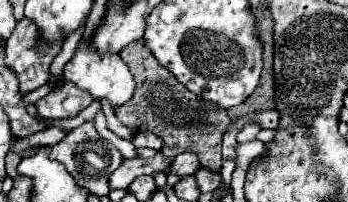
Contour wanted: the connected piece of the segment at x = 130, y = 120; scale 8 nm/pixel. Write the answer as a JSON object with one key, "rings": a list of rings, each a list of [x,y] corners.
{"rings":[[[142,41],[130,43],[130,47],[124,47],[120,51],[120,57],[130,67],[136,81],[136,89],[130,103],[124,103],[122,107],[118,107],[116,111],[118,121],[130,127],[134,133],[150,131],[158,135],[164,141],[160,153],[166,155],[168,159],[180,153],[194,153],[198,155],[200,165],[204,169],[212,173],[220,173],[222,135],[230,127],[230,117],[226,109],[202,99],[200,95],[190,93],[182,83],[174,79],[174,75],[170,75],[170,71],[160,67],[160,63],[154,59],[154,55],[146,49]]]}

